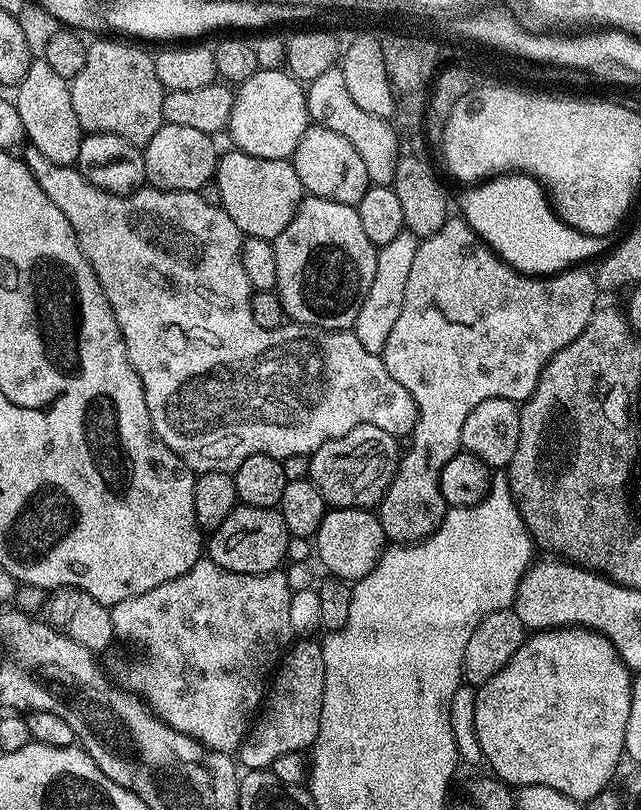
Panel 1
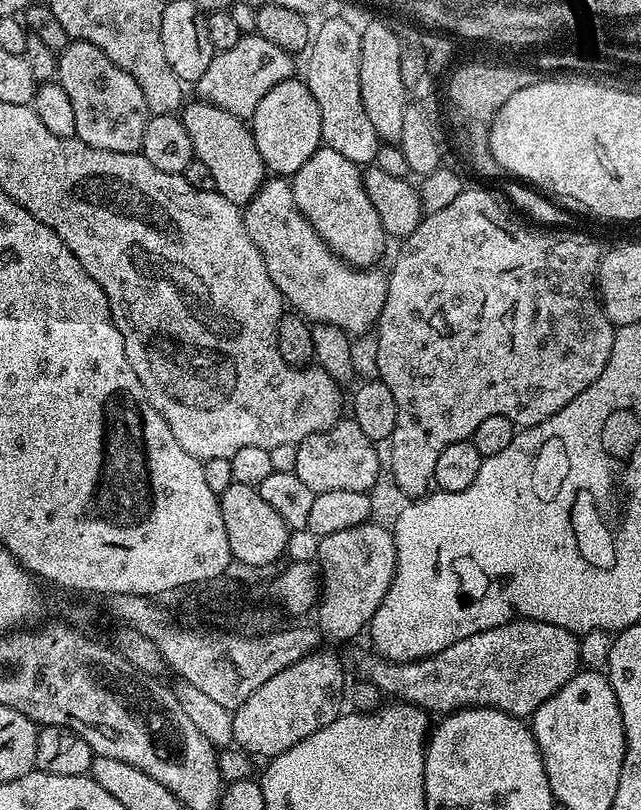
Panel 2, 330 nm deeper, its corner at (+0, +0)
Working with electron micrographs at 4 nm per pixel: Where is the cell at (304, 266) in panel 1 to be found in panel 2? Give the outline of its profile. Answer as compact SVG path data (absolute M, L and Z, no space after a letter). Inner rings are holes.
M321 146L302 162L290 183L298 210L335 256L354 268L370 268L377 263L376 259L384 252L386 233L382 222L378 222L378 210L370 202L370 194L366 194L358 165L338 154L338 150Z

